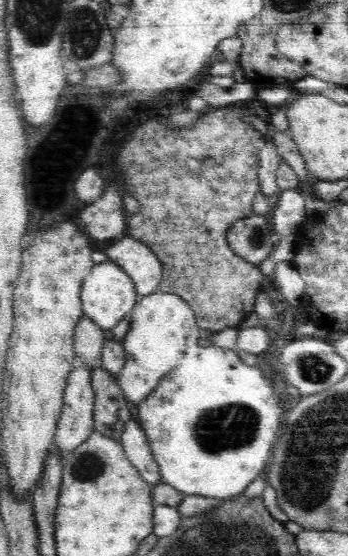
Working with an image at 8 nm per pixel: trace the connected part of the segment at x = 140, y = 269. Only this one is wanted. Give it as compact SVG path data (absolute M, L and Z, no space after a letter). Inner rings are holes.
M129 235L109 241L102 250L108 261L115 262L131 277L138 297L158 291L163 266L151 248Z

